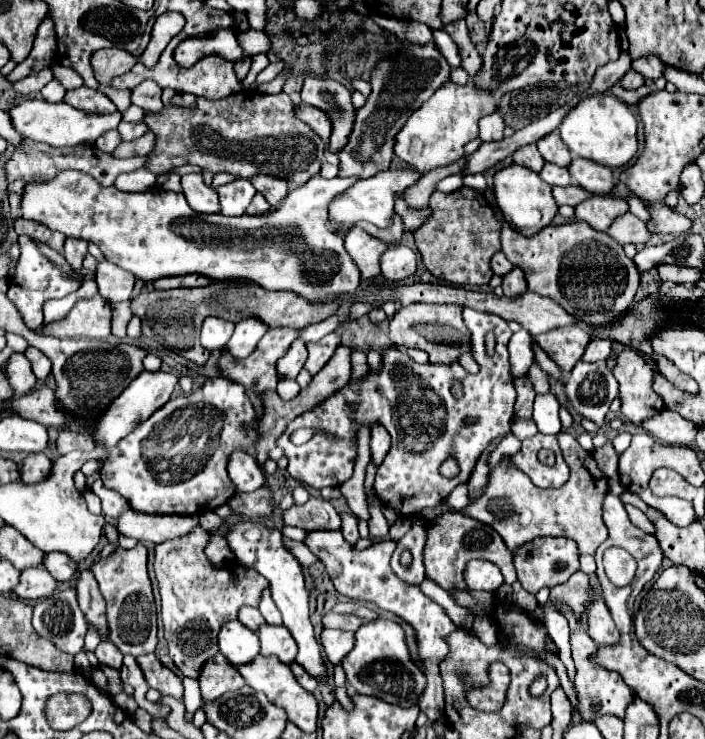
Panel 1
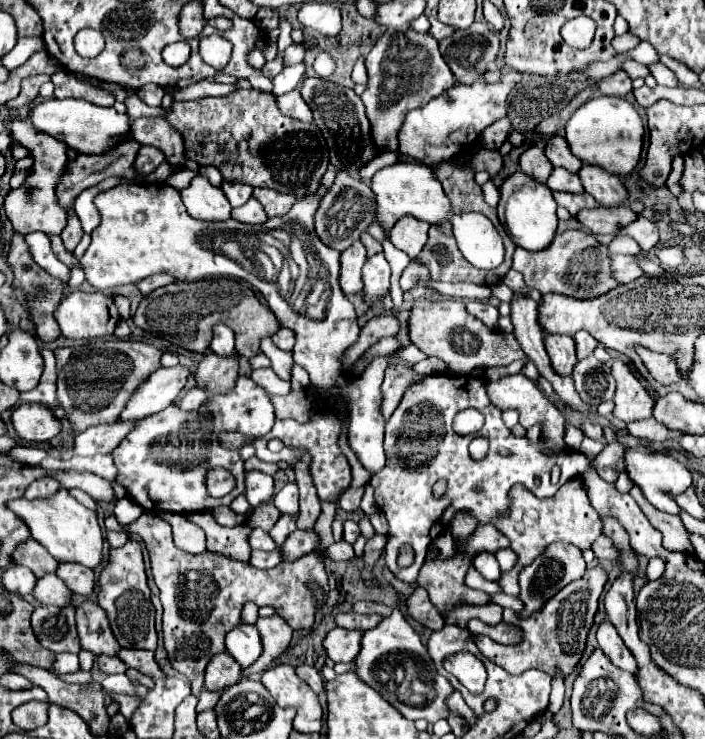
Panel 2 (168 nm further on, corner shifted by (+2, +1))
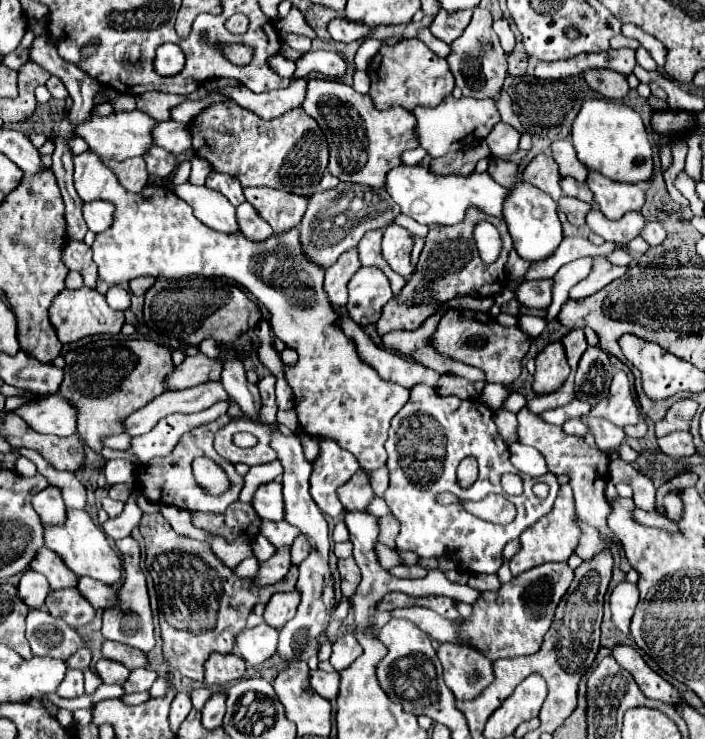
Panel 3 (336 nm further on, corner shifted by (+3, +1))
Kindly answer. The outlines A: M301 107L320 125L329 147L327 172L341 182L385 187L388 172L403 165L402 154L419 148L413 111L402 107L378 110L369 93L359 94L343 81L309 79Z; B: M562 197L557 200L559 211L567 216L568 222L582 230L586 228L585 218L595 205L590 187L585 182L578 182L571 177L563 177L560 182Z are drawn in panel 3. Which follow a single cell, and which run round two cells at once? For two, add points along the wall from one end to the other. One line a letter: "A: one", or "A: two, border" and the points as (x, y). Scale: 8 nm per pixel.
A: one
B: two, border (563, 195), (581, 199), (591, 205)

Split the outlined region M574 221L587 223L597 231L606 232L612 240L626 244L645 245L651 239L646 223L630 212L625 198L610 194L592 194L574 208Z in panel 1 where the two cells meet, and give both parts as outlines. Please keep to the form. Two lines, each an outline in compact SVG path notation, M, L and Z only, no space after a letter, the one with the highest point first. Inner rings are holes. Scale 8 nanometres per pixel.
M592 194L590 199L582 201L574 208L573 220L587 223L593 229L607 232L617 217L630 212L625 198L610 194Z
M627 212L613 221L611 228L607 229L607 236L620 243L645 245L651 239L651 230L646 223L635 217L634 213Z

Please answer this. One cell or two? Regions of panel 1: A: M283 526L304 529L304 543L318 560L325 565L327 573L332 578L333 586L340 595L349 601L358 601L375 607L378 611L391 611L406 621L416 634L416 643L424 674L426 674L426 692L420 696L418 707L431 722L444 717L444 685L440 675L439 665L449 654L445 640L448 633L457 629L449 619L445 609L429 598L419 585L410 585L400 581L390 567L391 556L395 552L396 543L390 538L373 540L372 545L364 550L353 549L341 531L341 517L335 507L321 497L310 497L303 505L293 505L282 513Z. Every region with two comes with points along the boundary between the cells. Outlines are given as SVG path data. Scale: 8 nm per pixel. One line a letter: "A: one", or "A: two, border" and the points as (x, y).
A: two, border (338, 530), (317, 529), (306, 532)

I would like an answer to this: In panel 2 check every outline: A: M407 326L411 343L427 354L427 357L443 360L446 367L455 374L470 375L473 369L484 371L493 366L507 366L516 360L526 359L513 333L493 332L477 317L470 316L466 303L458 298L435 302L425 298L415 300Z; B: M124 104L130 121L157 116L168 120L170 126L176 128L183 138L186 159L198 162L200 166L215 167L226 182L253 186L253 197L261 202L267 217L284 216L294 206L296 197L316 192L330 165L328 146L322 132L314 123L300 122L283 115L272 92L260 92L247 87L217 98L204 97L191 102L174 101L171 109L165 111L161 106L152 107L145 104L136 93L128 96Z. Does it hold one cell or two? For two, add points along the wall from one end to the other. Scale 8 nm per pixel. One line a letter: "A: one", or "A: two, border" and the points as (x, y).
A: one
B: two, border (254, 187), (274, 188), (282, 192), (291, 193), (295, 197)

